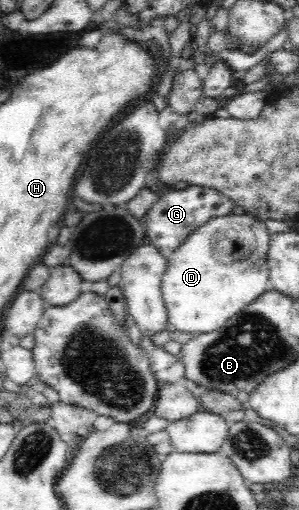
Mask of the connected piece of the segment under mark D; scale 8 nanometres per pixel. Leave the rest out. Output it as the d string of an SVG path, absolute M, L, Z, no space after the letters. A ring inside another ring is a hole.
M245 212L209 218L203 226L191 232L168 258L162 276L161 297L167 309L167 322L179 332L207 334L219 330L229 318L255 302L265 291L272 291L267 262L269 241L266 223ZM231 226L253 230L255 250L249 258L227 262L227 256L223 252L219 254L219 246L227 246L227 230Z

